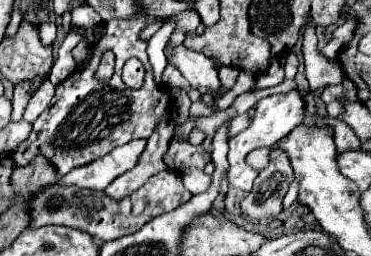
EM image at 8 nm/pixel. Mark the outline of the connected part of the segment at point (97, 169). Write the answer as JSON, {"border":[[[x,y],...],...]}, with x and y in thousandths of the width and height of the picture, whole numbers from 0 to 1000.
{"border":[[[367,543],[340,559],[334,574],[313,574],[302,598],[280,605],[280,621],[259,621],[259,637],[237,637],[226,652],[205,652],[183,684],[162,691],[162,723],[205,723],[216,738],[243,746],[280,746],[313,691],[350,668],[367,637],[377,598],[394,574],[394,543]]]}

